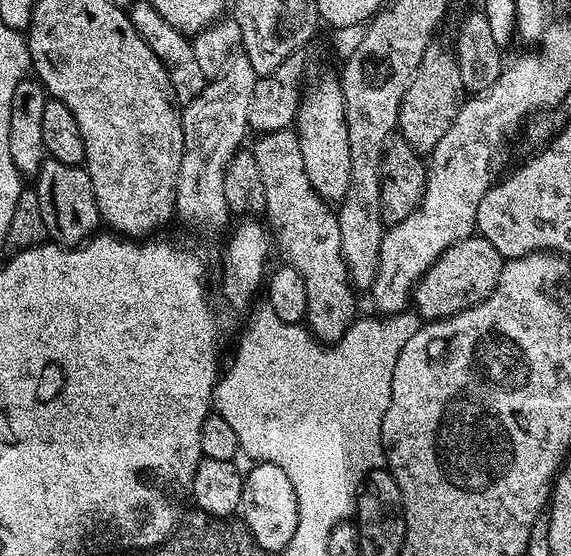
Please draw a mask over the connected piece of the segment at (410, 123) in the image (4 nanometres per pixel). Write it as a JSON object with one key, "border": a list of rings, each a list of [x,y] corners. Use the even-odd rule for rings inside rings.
{"border":[[[431,45],[424,53],[408,85],[408,93],[404,93],[398,114],[399,129],[408,145],[417,153],[430,153],[433,150],[444,133],[448,132],[468,95],[460,77],[457,58],[449,50],[446,52],[438,46]]]}

